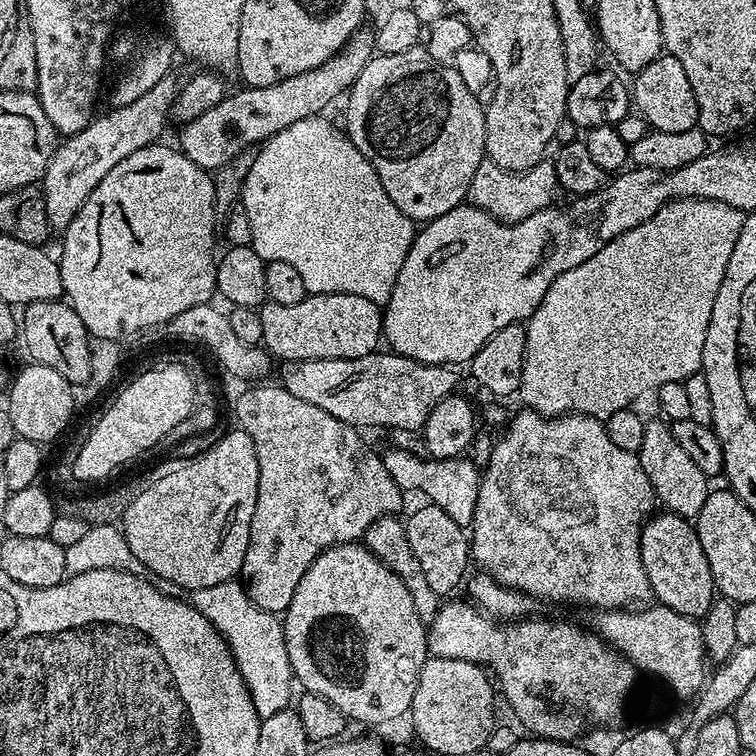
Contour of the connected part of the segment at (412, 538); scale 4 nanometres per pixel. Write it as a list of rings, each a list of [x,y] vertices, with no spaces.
[[[427,502],[421,505],[421,508],[414,509],[404,520],[406,539],[410,542],[410,550],[414,550],[414,558],[418,558],[422,574],[434,590],[434,594],[448,598],[455,593],[452,591],[460,583],[460,587],[465,583],[469,575],[470,536],[465,528],[454,522],[454,518],[450,518],[450,514],[446,514],[446,510],[438,510],[438,506]]]

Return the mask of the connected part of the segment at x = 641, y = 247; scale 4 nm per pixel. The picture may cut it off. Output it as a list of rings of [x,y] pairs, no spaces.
[[[669,200],[661,206],[658,214],[621,236],[616,236],[594,258],[582,262],[574,270],[566,270],[546,290],[546,298],[534,310],[534,314],[526,322],[526,354],[522,366],[522,382],[518,393],[524,399],[523,407],[541,416],[553,414],[571,414],[577,412],[583,416],[593,416],[596,420],[606,421],[612,414],[623,408],[631,409],[639,396],[655,393],[662,382],[685,381],[697,375],[702,369],[702,346],[706,346],[706,330],[710,326],[710,310],[714,310],[714,298],[718,298],[718,286],[722,286],[722,278],[726,270],[726,262],[730,262],[730,254],[734,254],[734,242],[738,242],[740,228],[744,224],[745,213],[734,206],[726,206],[726,202],[713,200]]]

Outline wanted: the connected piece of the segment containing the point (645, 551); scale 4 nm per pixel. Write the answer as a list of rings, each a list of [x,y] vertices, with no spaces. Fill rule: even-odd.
[[[664,510],[661,513],[661,516],[653,515],[640,533],[642,566],[646,566],[652,595],[670,610],[678,610],[678,614],[703,618],[718,598],[714,574],[710,574],[710,562],[706,562],[693,521],[675,512]]]

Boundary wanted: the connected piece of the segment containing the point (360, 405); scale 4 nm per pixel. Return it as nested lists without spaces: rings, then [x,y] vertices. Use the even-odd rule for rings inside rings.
[[[391,350],[362,354],[362,358],[285,360],[279,368],[279,383],[294,394],[294,398],[326,410],[326,414],[357,430],[384,427],[421,431],[426,418],[430,418],[430,410],[434,410],[442,398],[457,391],[456,376],[452,373],[455,371],[451,367],[423,364]]]

